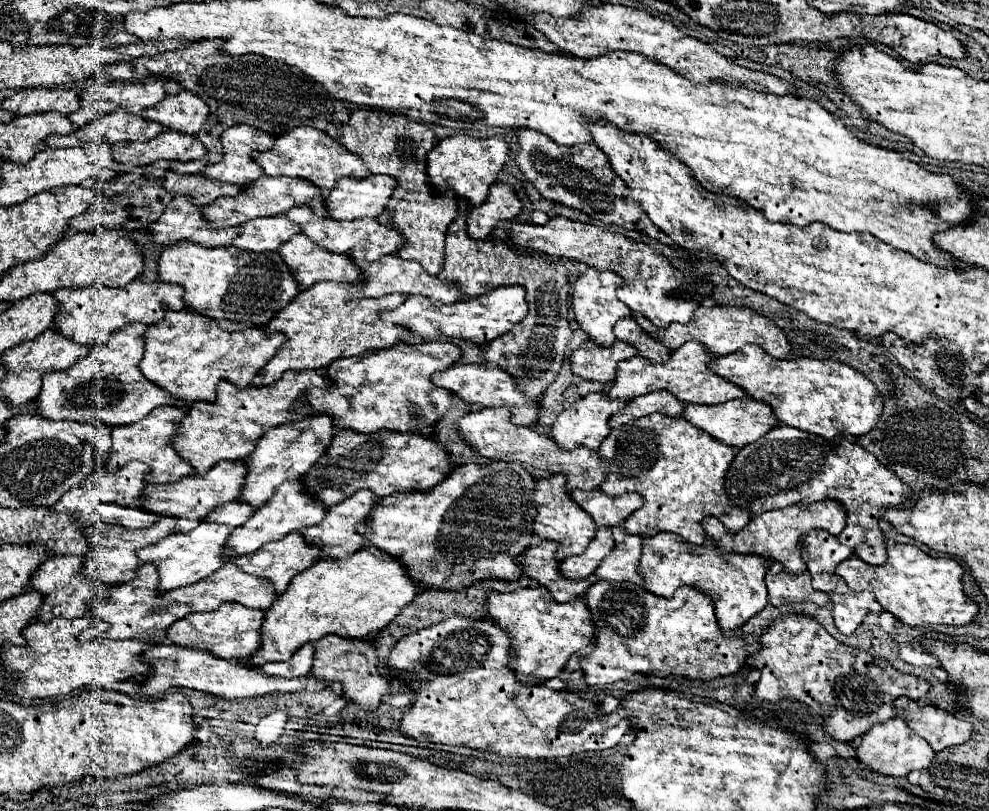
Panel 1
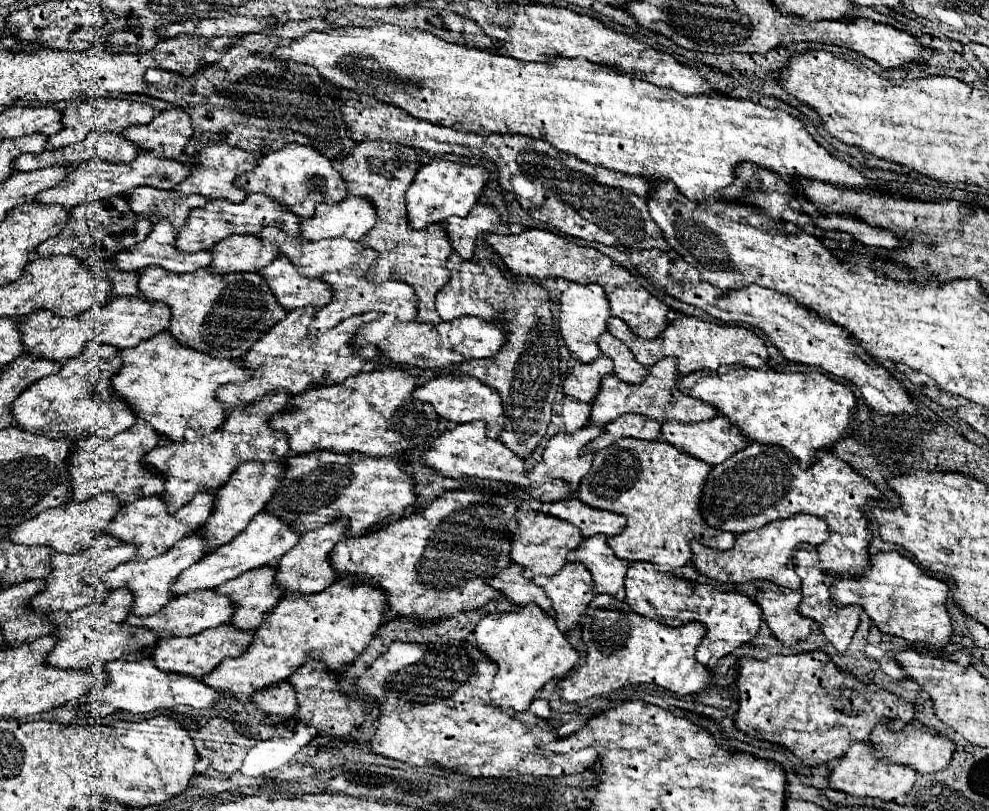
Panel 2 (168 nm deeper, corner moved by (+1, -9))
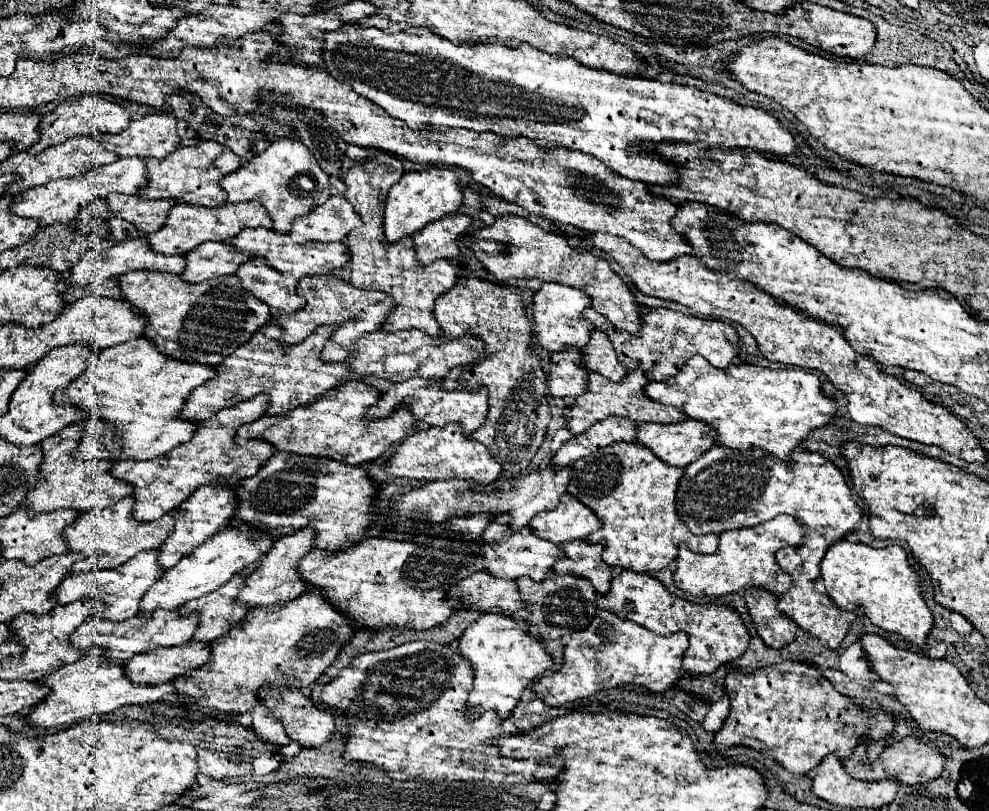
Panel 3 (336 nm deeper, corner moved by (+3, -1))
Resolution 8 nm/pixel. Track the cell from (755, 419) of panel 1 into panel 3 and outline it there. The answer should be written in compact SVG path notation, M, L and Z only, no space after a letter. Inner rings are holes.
M685 419L681 423L671 423L671 425L639 423L637 441L641 445L647 445L659 459L663 459L663 461L667 461L669 465L675 465L675 467L687 467L689 463L697 461L707 449L717 445L715 431L707 423L695 421L695 419Z

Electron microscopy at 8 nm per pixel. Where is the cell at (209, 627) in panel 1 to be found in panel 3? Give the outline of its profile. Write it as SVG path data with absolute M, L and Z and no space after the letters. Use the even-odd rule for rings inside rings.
M187 641L175 647L155 647L147 653L137 653L125 665L125 673L135 683L157 685L163 681L173 681L199 665L205 665L211 657L211 643Z

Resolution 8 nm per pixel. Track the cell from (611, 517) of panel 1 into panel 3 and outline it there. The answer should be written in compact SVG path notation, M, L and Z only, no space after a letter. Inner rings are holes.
M565 493L555 509L533 517L529 527L539 537L565 543L573 539L585 539L593 531L601 529L601 521L591 509L587 509L587 505L581 505L575 497Z

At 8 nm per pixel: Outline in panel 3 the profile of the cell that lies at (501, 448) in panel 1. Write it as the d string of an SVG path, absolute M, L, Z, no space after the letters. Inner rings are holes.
M449 423L445 427L429 427L425 431L417 431L409 435L405 441L401 441L397 453L387 463L387 471L397 477L411 477L419 481L471 479L471 481L487 483L499 479L503 467L495 461L491 449L465 435L459 423Z

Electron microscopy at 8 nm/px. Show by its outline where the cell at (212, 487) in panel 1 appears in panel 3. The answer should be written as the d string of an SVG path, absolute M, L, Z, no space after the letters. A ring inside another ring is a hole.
M131 495L107 509L83 511L81 517L77 517L77 521L65 529L69 549L73 553L79 551L85 555L85 559L77 561L71 567L71 573L93 571L93 569L115 569L115 567L123 565L125 561L129 561L131 557L135 557L137 553L141 553L143 549L153 549L153 547L163 545L163 541L169 537L169 533L175 527L177 509L169 511L167 515L163 515L161 519L155 519L155 521L139 521L133 517L133 505L135 505L135 499Z

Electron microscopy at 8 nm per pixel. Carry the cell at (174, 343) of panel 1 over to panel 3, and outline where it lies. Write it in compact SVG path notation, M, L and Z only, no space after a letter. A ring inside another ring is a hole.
M147 337L107 347L89 361L87 369L67 387L57 391L55 403L73 403L87 411L85 437L75 451L79 459L151 459L191 441L197 425L181 419L183 401L197 385L215 379L215 367L179 361L155 349ZM97 421L111 423L113 431L97 431Z

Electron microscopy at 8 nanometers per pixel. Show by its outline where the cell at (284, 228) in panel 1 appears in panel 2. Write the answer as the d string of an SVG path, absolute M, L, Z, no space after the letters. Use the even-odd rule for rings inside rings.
M233 235L219 241L211 253L213 261L209 263L209 271L215 275L225 273L241 273L241 271L257 271L269 265L279 253L275 245L263 245L255 235Z

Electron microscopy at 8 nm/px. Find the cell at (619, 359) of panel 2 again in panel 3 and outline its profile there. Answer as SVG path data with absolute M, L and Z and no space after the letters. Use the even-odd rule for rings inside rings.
M595 329L589 343L581 351L587 353L587 361L583 363L587 369L597 371L611 381L621 381L627 375L625 365L621 365L621 361L617 359L613 345L603 331Z

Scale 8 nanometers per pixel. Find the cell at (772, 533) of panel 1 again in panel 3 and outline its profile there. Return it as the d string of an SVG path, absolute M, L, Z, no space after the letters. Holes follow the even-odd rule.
M779 515L763 525L751 529L737 529L721 533L719 549L713 555L701 555L687 545L679 545L679 557L675 567L675 583L691 595L727 595L749 587L763 587L775 591L775 595L787 593L791 575L785 573L775 561L775 551L785 545L803 543L803 525L791 515Z

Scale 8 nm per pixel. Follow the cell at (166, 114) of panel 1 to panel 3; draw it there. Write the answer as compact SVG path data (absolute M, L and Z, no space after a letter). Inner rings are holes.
M149 113L119 133L105 133L95 137L105 149L121 157L155 157L163 159L179 147L177 119L173 113Z

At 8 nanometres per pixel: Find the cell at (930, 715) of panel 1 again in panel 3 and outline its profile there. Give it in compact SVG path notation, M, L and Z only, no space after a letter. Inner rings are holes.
M905 737L905 739L885 747L883 753L875 761L867 759L867 745L869 745L867 741L861 741L855 747L853 755L843 761L847 773L853 773L853 777L867 779L867 781L875 781L875 779L883 779L883 777L895 777L903 785L925 783L929 779L941 777L941 771L943 771L943 765L945 765L945 757L935 747L931 747L927 743L921 743L915 737Z

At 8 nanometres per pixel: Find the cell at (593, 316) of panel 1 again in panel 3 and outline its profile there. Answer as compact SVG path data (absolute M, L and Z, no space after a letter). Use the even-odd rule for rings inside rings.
M545 283L533 295L533 331L539 345L549 351L565 351L567 347L581 349L587 345L595 325L583 317L583 309L591 307L591 297L583 289L573 289L561 283Z

